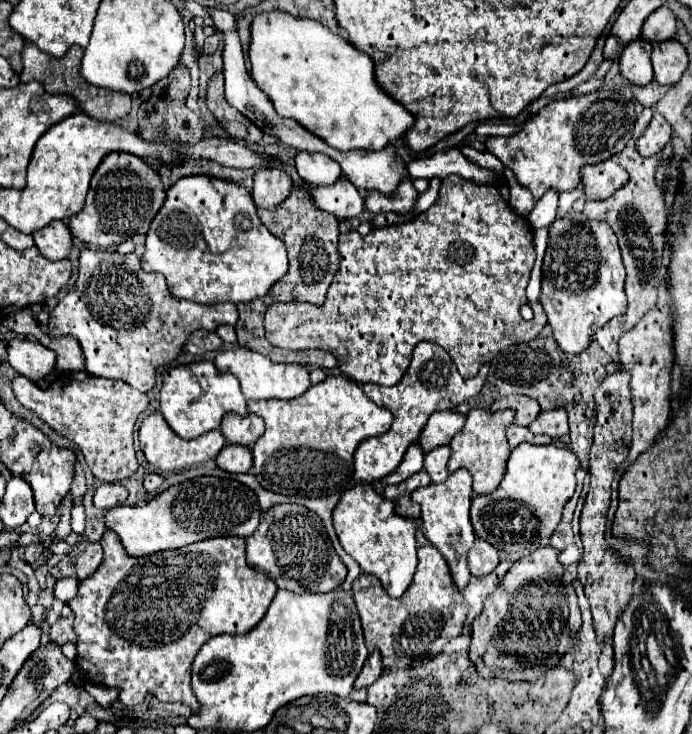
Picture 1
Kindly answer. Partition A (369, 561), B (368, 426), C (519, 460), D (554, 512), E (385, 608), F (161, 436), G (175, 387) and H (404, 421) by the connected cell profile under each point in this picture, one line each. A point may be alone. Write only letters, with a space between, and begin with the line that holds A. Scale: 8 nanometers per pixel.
A
B
C D
E
F
G
H

